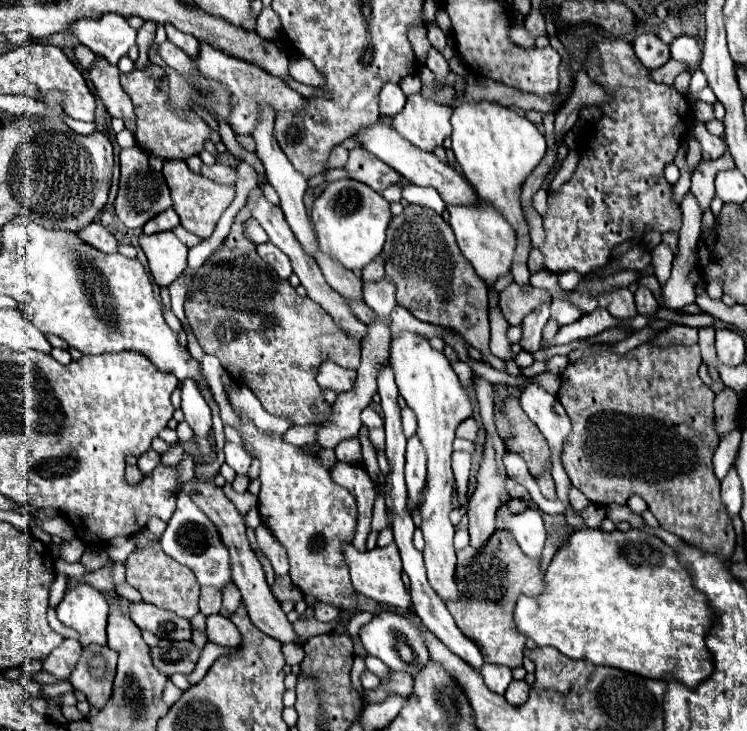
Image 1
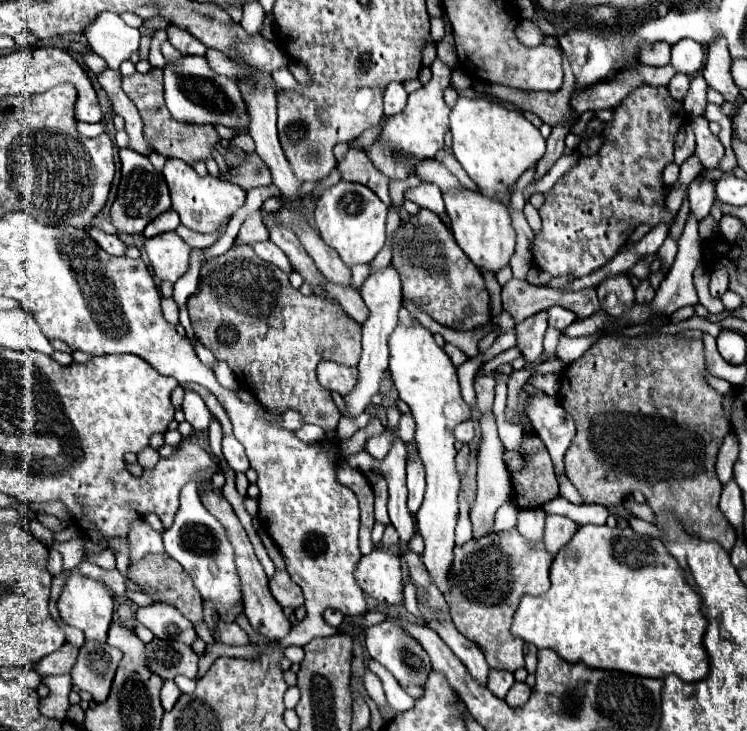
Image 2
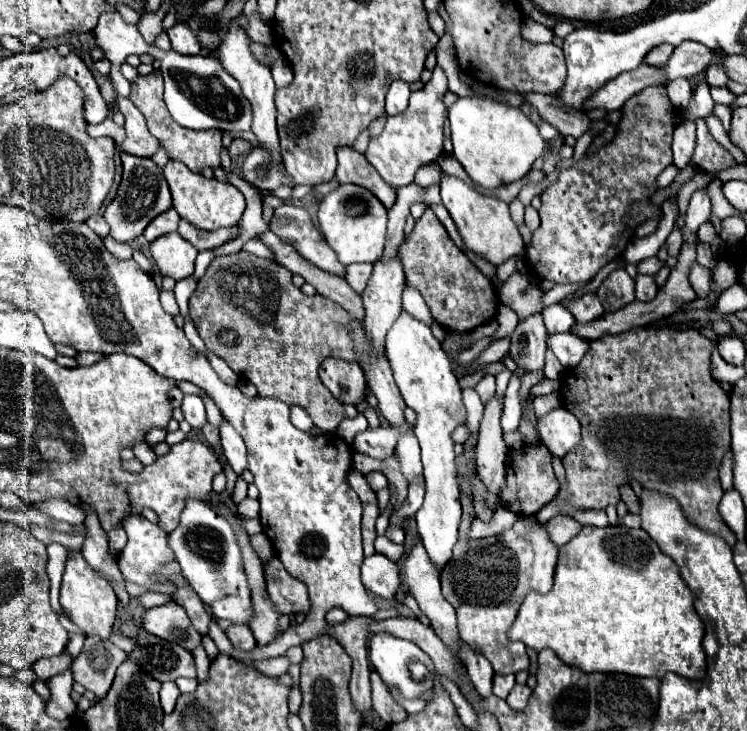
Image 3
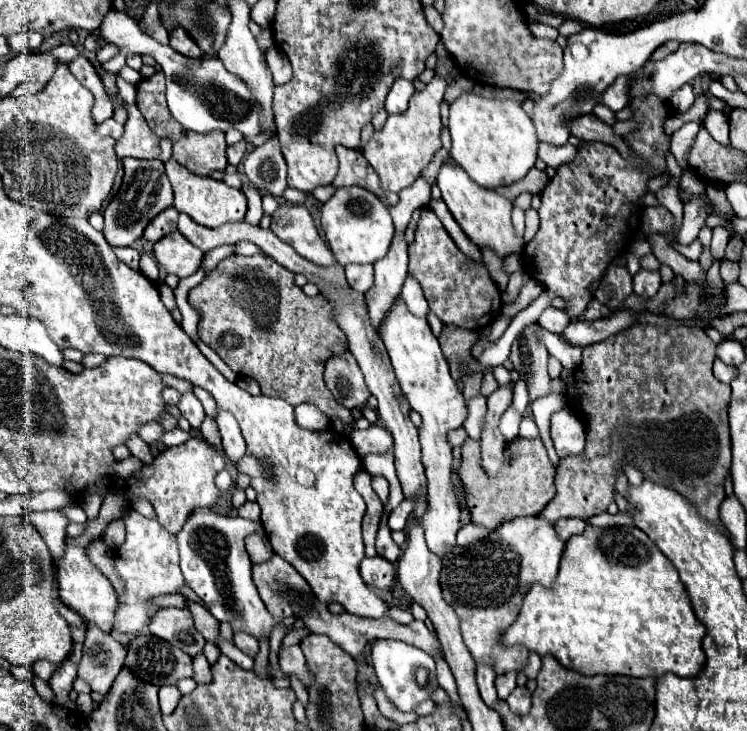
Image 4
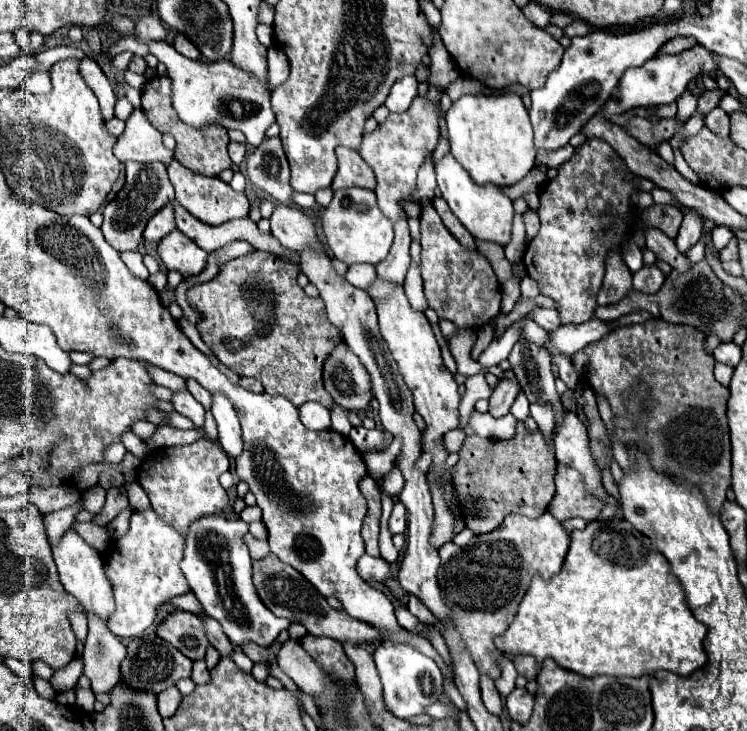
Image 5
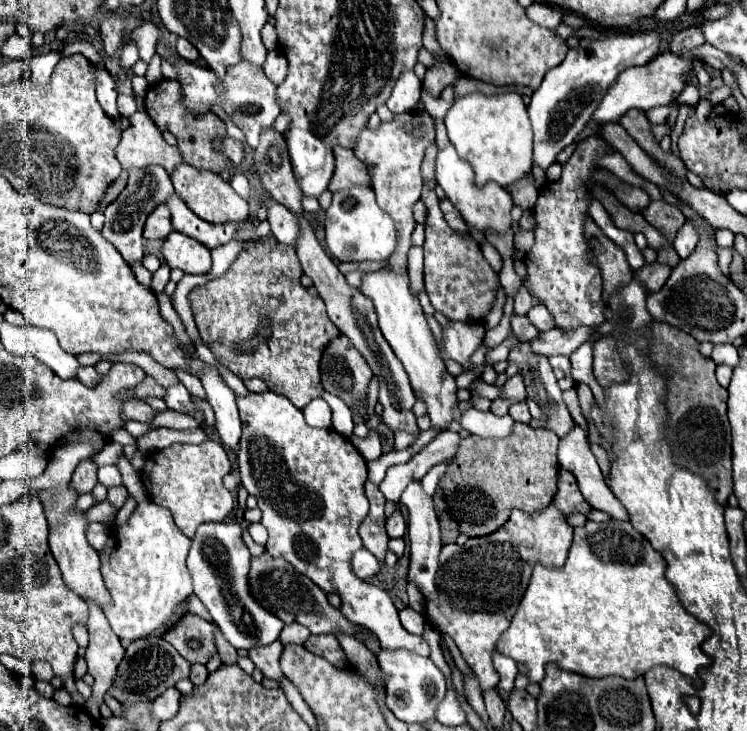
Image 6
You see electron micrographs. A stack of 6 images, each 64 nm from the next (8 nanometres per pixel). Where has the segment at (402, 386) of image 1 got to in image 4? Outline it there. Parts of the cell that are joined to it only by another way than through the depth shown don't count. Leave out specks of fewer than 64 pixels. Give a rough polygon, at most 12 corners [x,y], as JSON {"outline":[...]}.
{"outline":[[402,298],[380,336],[412,410],[428,478],[428,548],[456,544],[460,508],[446,434],[462,392],[426,318]]}

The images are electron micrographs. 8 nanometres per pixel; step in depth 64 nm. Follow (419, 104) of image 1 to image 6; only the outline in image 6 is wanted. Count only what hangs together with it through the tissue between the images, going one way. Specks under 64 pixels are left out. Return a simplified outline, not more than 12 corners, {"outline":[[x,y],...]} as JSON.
{"outline":[[428,112],[364,128],[352,152],[398,228],[388,268],[402,272],[435,141]]}

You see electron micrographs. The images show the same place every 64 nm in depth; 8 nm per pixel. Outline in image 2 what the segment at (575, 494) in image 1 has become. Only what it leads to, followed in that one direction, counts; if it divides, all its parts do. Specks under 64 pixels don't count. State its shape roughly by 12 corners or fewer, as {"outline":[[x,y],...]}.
{"outline":[[565,474],[559,476],[559,493],[573,504],[584,504],[582,496]]}

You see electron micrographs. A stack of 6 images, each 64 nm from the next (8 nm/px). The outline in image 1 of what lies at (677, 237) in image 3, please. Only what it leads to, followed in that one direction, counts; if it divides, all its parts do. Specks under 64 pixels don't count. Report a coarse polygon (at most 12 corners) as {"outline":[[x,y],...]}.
{"outline":[[668,244],[652,250],[654,274],[664,284],[674,252]]}

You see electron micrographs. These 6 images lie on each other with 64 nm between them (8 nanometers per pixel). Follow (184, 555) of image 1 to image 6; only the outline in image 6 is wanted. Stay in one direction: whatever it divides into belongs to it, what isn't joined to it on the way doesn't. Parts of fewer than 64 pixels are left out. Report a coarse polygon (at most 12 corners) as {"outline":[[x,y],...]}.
{"outline":[[236,522],[202,524],[194,594],[234,648],[278,640],[284,622],[248,592]]}

